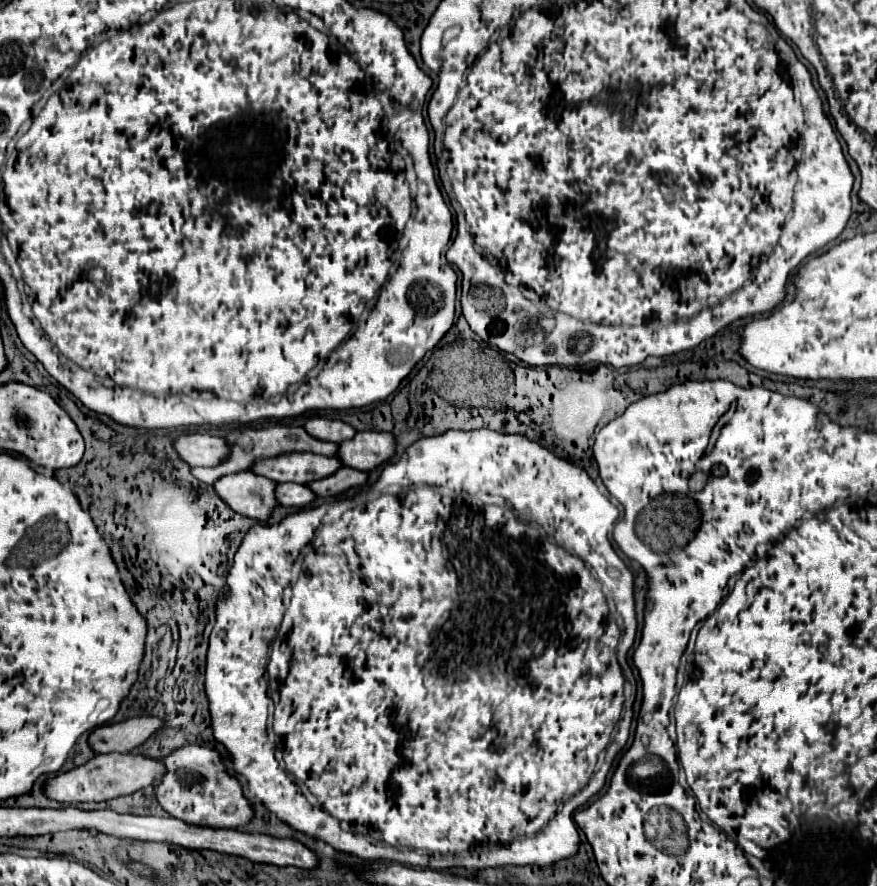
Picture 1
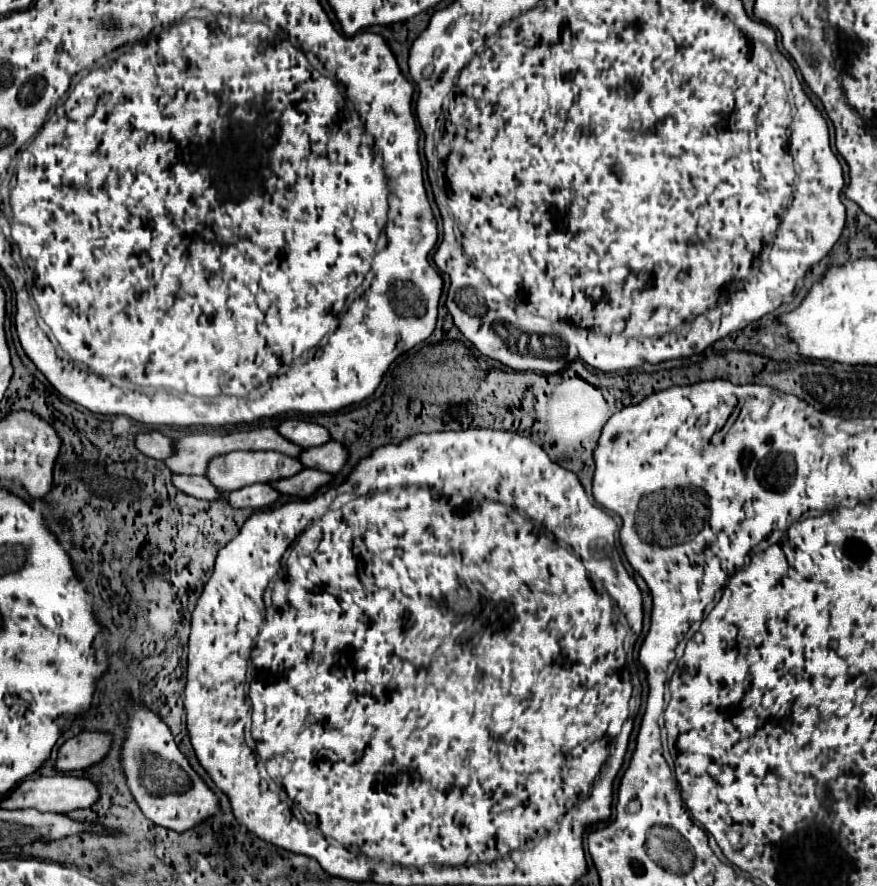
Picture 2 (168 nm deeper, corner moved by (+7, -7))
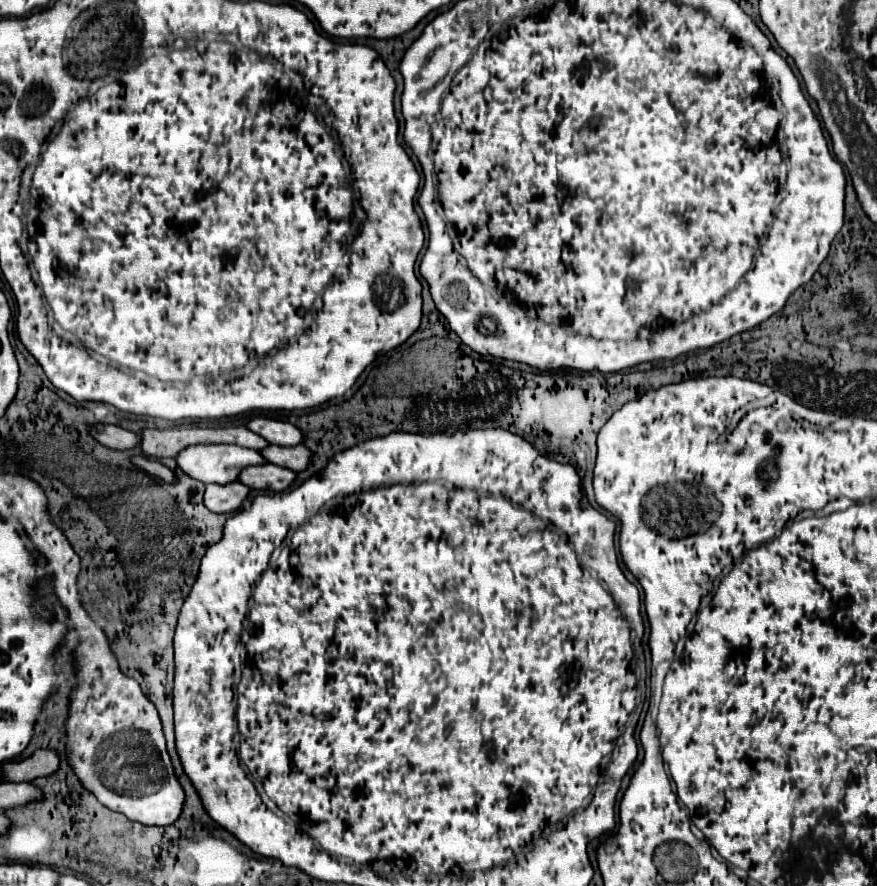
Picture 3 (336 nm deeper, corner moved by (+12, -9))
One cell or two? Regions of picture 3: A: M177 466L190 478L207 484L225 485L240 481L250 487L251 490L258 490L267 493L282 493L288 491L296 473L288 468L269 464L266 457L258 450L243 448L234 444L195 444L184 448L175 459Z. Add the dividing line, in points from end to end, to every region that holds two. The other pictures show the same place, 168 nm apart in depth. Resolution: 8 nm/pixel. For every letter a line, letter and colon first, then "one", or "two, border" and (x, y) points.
A: two, border (267, 463), (247, 467), (237, 477), (238, 480)

